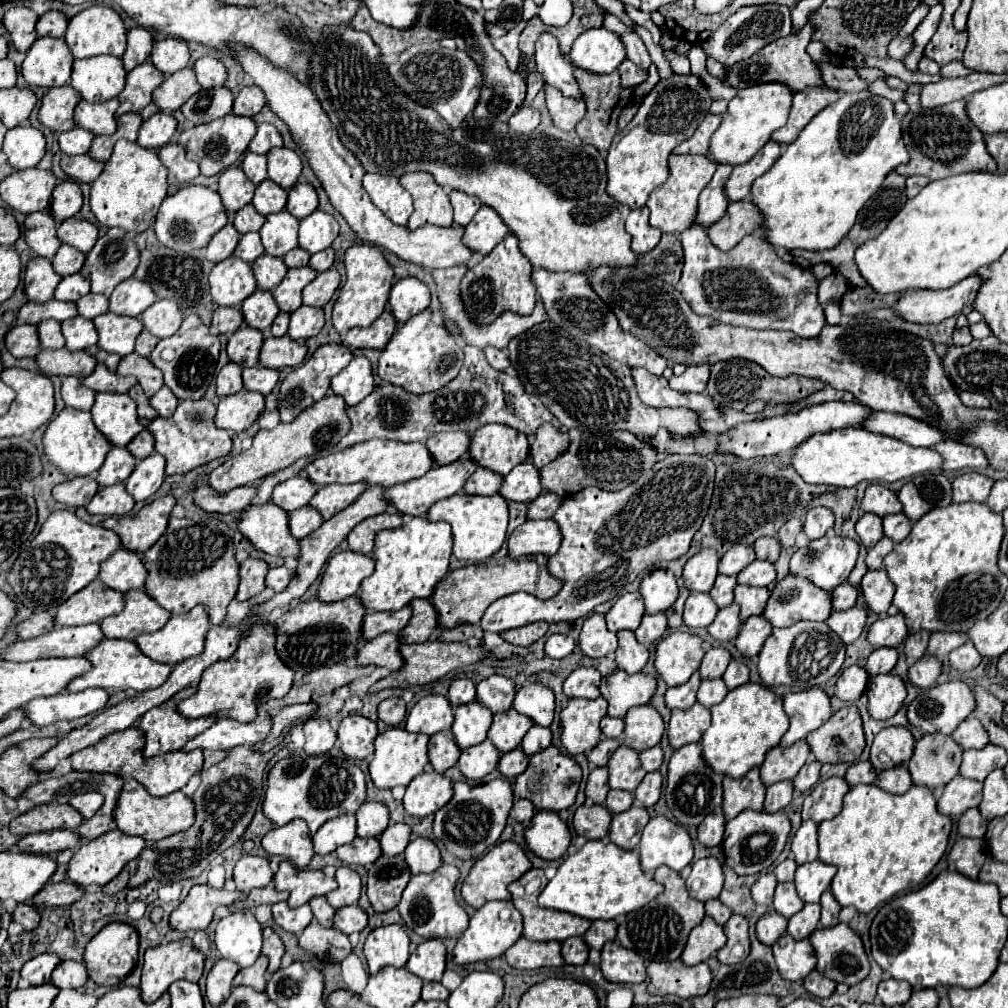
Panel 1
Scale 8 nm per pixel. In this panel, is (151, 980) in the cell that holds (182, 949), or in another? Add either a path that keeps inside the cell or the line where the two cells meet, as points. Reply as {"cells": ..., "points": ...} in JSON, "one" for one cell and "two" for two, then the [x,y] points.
{"cells":"one","points":[[151,979]]}

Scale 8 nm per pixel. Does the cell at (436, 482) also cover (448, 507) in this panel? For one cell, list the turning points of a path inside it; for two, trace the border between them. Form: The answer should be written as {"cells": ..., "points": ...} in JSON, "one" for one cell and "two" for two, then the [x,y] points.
{"cells":"two","points":[[426,516],[429,508],[439,502],[439,500],[462,493]]}

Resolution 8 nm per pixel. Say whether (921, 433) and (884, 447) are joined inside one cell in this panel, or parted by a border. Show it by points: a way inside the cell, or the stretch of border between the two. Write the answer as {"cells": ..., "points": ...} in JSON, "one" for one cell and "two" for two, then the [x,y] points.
{"cells":"two","points":[[860,427],[872,431],[873,434],[902,440],[905,444],[911,446],[930,448]]}

